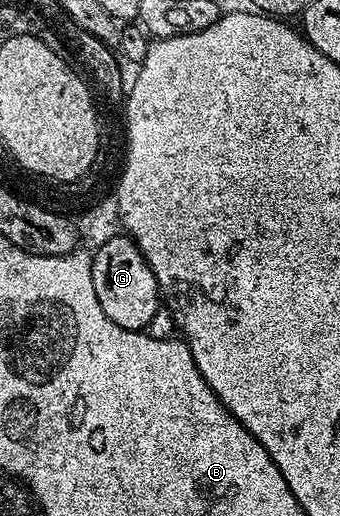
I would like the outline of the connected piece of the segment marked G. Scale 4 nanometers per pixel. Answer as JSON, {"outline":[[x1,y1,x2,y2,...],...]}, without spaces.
{"outline":[[122,232,97,247,92,258,92,284,96,284,96,300,100,300,104,316,112,324,120,324,120,328,145,331,160,305,158,281,152,268,134,239]]}

